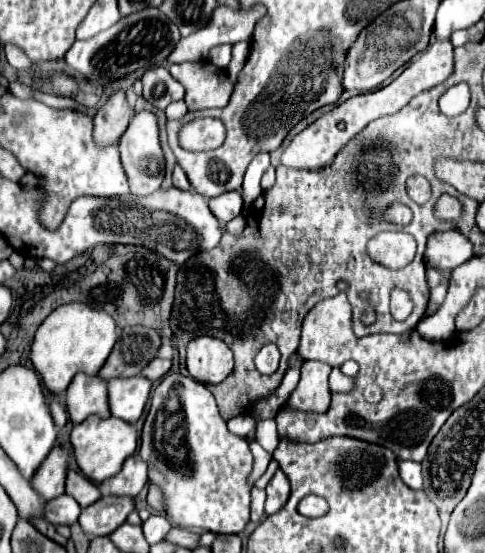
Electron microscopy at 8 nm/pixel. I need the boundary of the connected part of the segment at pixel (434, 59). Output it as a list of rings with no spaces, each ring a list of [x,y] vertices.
[[[436,41],[424,53],[420,53],[416,59],[412,59],[412,63],[402,71],[402,75],[396,77],[390,85],[386,85],[378,91],[372,91],[372,93],[360,93],[356,97],[350,97],[344,103],[336,105],[330,113],[316,119],[312,125],[308,125],[286,147],[286,151],[282,153],[282,163],[286,167],[294,167],[294,169],[322,169],[322,167],[330,165],[334,161],[336,153],[350,139],[354,139],[370,121],[400,111],[412,97],[416,97],[420,93],[420,89],[432,89],[432,87],[444,83],[452,75],[452,71],[454,71],[452,43]]]

